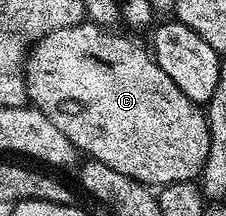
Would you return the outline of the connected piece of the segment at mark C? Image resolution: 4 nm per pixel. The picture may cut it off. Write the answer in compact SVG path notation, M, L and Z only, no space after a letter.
M85 21L66 29L56 29L51 31L46 38L39 39L35 47L29 51L28 60L24 63L24 88L28 91L31 106L37 111L43 111L46 117L50 117L50 121L54 121L54 126L61 133L66 133L66 137L74 144L77 152L84 154L85 151L89 160L109 166L110 169L117 170L118 173L143 183L149 188L159 189L165 187L167 183L187 183L195 180L203 172L210 153L207 114L197 104L192 103L190 97L186 97L186 93L182 93L182 89L178 89L178 85L174 85L170 77L166 77L166 73L162 73L162 69L156 64L147 46L146 48L139 47L134 40L127 39L126 36L120 34L115 30L105 30L98 24Z

